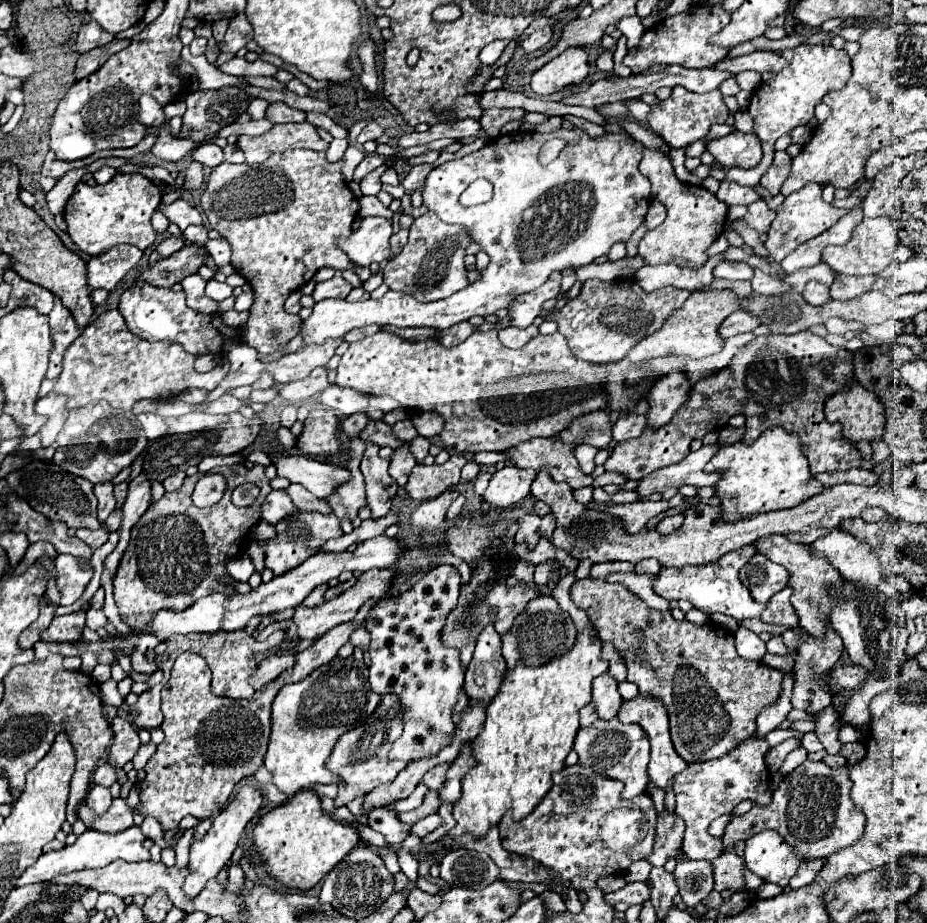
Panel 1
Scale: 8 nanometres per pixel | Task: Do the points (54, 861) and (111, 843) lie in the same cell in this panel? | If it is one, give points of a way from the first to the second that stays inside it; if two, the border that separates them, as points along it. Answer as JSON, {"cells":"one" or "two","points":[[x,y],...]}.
{"cells":"one","points":[[83,857]]}

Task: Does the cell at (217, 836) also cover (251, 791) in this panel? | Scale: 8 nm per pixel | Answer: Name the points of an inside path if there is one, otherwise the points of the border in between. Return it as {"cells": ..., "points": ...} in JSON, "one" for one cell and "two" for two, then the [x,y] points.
{"cells":"one","points":[[234,814]]}

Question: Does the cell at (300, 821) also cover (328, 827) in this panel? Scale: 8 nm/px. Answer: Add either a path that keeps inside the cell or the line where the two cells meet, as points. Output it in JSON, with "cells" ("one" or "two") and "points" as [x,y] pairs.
{"cells":"one","points":[[314,828]]}

